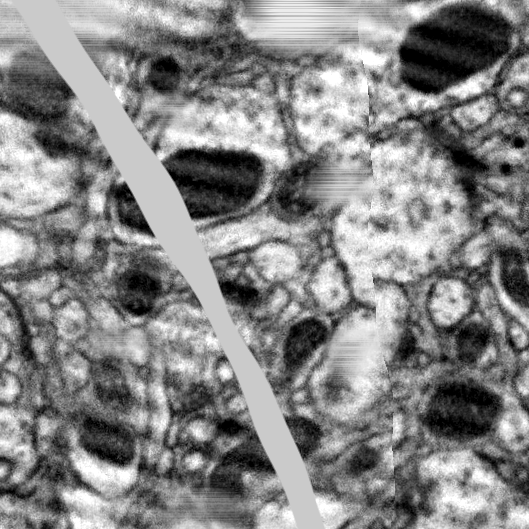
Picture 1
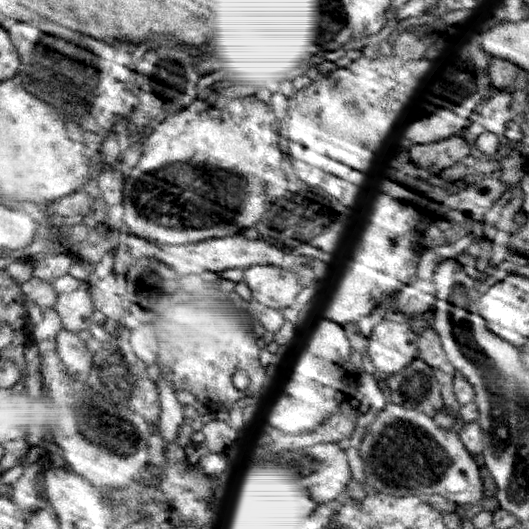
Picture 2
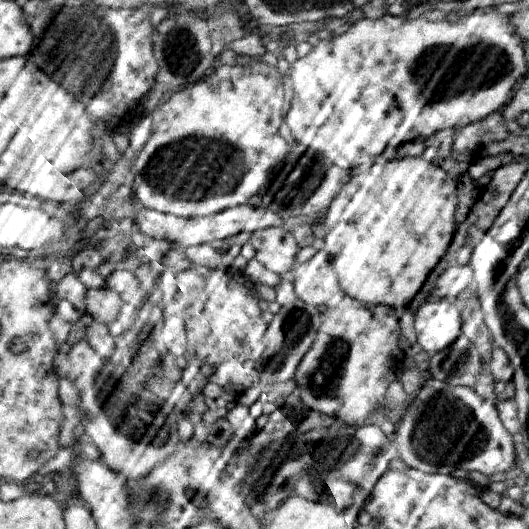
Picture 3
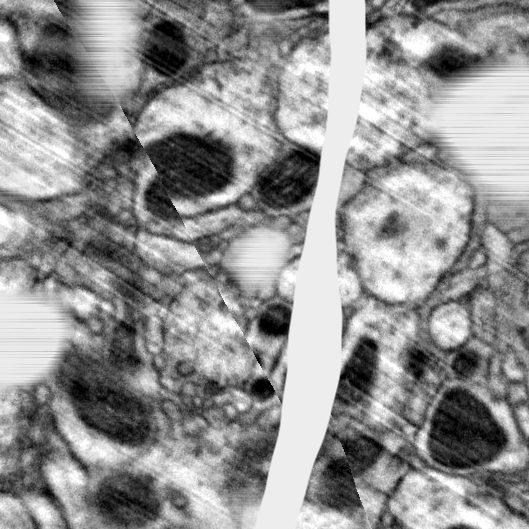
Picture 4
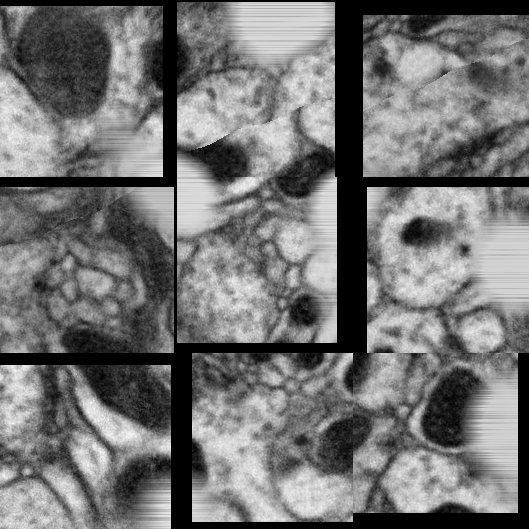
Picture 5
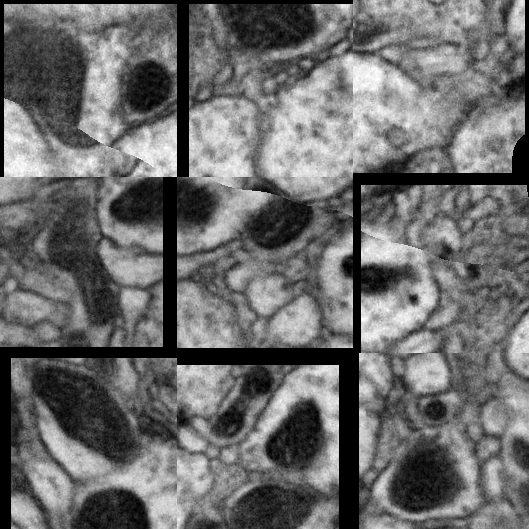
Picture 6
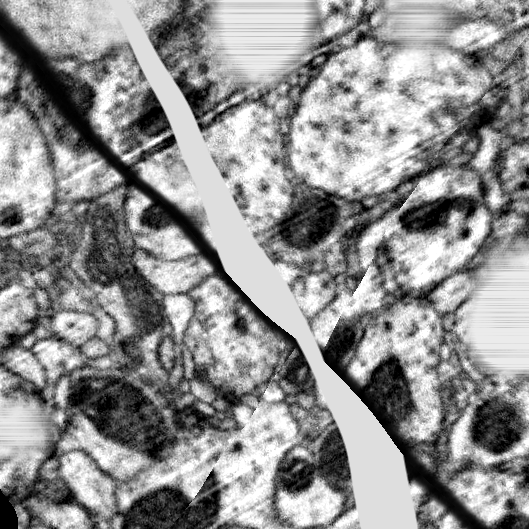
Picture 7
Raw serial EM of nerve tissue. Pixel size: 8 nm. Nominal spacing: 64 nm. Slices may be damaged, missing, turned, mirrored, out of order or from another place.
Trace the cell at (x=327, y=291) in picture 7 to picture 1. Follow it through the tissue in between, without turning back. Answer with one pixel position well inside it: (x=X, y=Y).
(x=279, y=263)

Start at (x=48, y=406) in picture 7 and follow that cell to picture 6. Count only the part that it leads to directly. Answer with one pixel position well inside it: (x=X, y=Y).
(x=1, y=332)

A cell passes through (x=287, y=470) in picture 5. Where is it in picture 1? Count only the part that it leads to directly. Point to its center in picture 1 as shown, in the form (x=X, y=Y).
(x=284, y=527)

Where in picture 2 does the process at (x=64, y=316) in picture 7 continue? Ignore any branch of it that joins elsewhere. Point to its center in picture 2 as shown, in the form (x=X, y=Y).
(x=75, y=309)

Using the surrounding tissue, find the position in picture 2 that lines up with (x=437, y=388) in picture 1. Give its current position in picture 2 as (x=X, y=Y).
(x=380, y=433)

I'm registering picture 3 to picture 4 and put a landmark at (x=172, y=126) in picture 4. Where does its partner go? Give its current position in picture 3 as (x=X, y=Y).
(x=186, y=129)

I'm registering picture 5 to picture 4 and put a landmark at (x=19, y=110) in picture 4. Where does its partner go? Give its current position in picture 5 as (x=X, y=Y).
(x=5, y=98)

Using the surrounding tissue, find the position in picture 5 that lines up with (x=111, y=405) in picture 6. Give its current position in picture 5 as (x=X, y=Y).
(x=145, y=370)

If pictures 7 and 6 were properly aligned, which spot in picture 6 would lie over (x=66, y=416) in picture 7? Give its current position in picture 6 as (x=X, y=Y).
(x=28, y=405)

